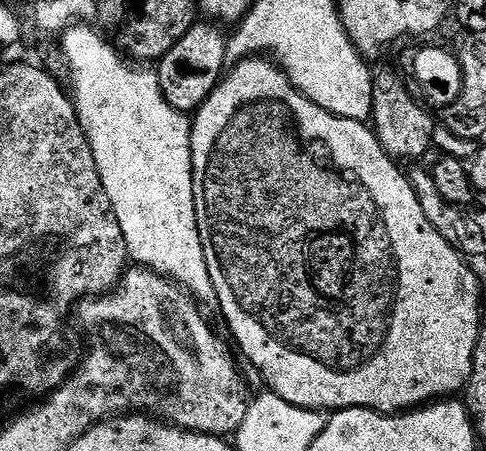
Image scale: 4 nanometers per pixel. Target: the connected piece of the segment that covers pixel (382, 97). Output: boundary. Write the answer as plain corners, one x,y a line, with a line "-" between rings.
383,69
374,74
374,79
371,121
381,147
392,159
400,162
415,161
418,157
425,156
431,149
431,140
435,137
435,121
427,114
430,112
411,94
406,80
400,74
398,77
393,70

